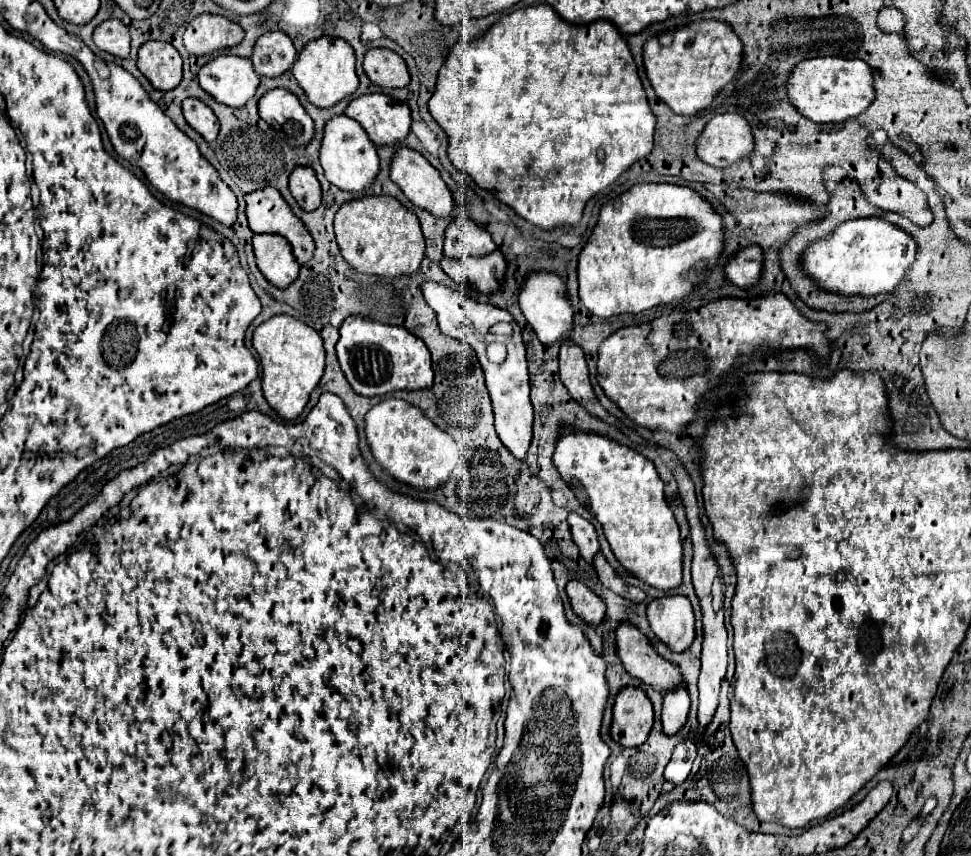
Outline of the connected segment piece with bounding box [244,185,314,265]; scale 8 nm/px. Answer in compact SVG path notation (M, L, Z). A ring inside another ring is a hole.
M266 185L264 189L256 189L252 193L244 195L246 199L246 217L248 217L248 227L254 233L278 233L282 237L288 239L288 243L292 245L292 253L298 259L300 265L304 265L312 253L314 253L314 241L312 235L308 233L308 229L304 227L304 223L292 213L292 209L288 207L288 203L284 201L284 197L280 195L278 189L272 189L272 185Z

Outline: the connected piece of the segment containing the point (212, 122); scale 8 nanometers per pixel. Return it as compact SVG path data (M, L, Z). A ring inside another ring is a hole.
M192 97L184 99L182 111L184 111L188 125L196 133L200 133L208 143L218 137L218 119L216 119L214 111L208 105L204 105L200 99L192 99Z

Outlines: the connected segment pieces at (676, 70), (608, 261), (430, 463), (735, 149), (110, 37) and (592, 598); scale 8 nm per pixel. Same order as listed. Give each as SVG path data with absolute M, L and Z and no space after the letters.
M694 21L672 31L672 43L662 45L658 37L644 43L644 69L656 95L678 115L694 115L708 107L716 93L734 79L742 63L742 41L722 21Z
M672 183L634 185L620 195L620 203L616 207L606 203L600 209L598 223L578 255L580 301L600 319L622 313L640 313L660 303L678 301L694 289L694 285L684 279L686 273L698 261L710 261L710 265L716 265L722 251L722 241L724 231L720 215L696 191Z
M388 397L366 413L366 437L378 463L398 481L416 489L436 489L448 481L460 461L456 441L436 427L418 407L404 399Z
M738 113L716 115L696 139L696 155L712 167L728 167L752 153L752 131Z
M108 19L94 29L94 43L98 49L102 49L110 55L128 57L128 53L130 53L128 27L118 19Z
M572 579L566 585L568 597L572 601L572 609L590 625L598 625L604 621L606 615L606 603L600 595L596 595L586 583Z

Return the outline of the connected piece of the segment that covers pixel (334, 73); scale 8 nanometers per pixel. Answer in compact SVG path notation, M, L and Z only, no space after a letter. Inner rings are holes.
M320 37L308 41L298 53L292 73L298 85L304 89L308 101L316 107L332 107L358 89L358 77L354 71L354 49L340 37Z

